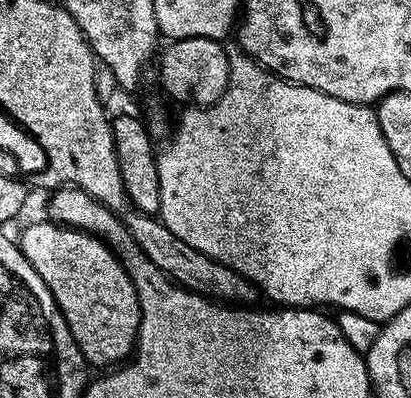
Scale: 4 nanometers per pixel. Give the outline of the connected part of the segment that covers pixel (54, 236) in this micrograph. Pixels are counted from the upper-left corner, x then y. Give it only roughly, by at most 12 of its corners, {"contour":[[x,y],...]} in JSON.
{"contour":[[96,233],[19,236],[90,366],[124,362],[141,304]]}

